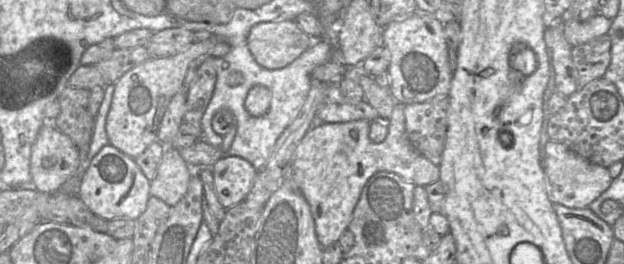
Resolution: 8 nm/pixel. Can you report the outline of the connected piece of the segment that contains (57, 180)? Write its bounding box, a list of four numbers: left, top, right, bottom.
[30,122,82,193]

